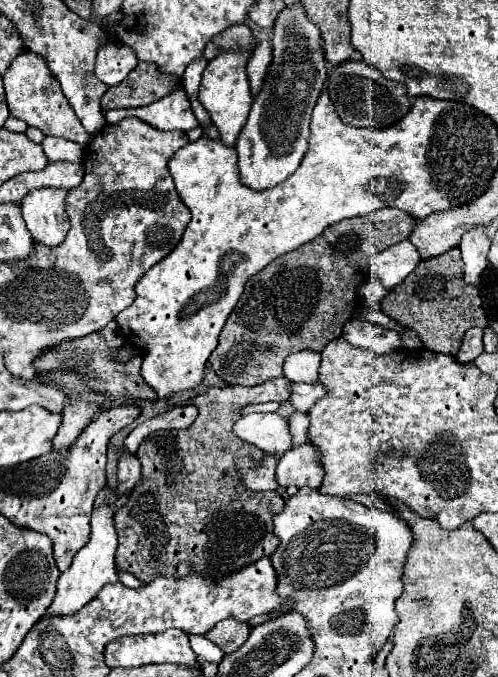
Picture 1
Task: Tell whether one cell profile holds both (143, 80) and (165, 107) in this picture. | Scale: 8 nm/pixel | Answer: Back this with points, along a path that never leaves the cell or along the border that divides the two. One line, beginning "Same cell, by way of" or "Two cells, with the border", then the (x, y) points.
Two cells, with the border (104, 112), (113, 109), (136, 109), (139, 107), (152, 105), (156, 100), (159, 100), (160, 98), (167, 96), (174, 89), (174, 86), (178, 83)

